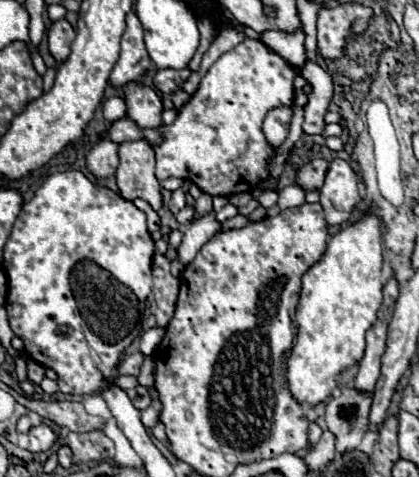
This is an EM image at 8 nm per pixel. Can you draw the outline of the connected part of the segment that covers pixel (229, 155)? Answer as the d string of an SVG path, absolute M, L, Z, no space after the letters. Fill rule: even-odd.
M245 38L245 42L237 44L233 50L225 52L205 74L199 90L191 96L191 100L181 108L175 122L171 126L161 126L163 144L155 148L157 154L157 180L163 182L169 176L189 180L197 184L205 194L211 196L231 196L235 194L237 184L247 184L257 188L269 176L269 160L275 156L275 150L267 144L267 138L261 130L263 118L271 108L289 106L295 96L295 78L297 70L291 68L279 54L269 52L263 42Z

